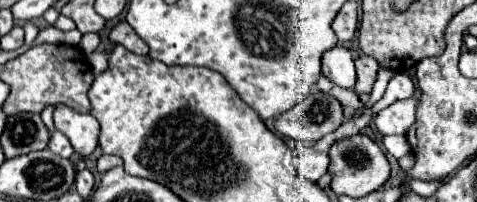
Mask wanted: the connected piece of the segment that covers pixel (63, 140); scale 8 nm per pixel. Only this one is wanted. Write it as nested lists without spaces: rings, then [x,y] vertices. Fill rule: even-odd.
[[[58,130],[52,132],[52,138],[50,138],[50,144],[48,144],[48,150],[54,152],[54,154],[58,154],[58,156],[62,156],[62,158],[70,158],[70,156],[74,154],[70,140],[68,140],[62,132],[58,132]]]

